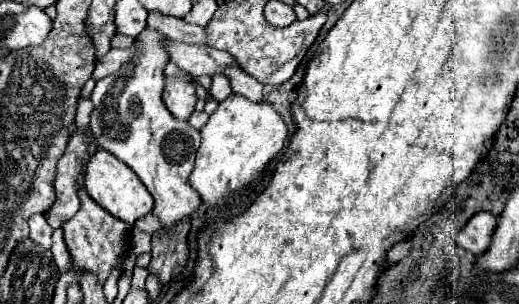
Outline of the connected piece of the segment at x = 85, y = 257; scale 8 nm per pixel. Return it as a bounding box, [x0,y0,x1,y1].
[62,190,130,282]

